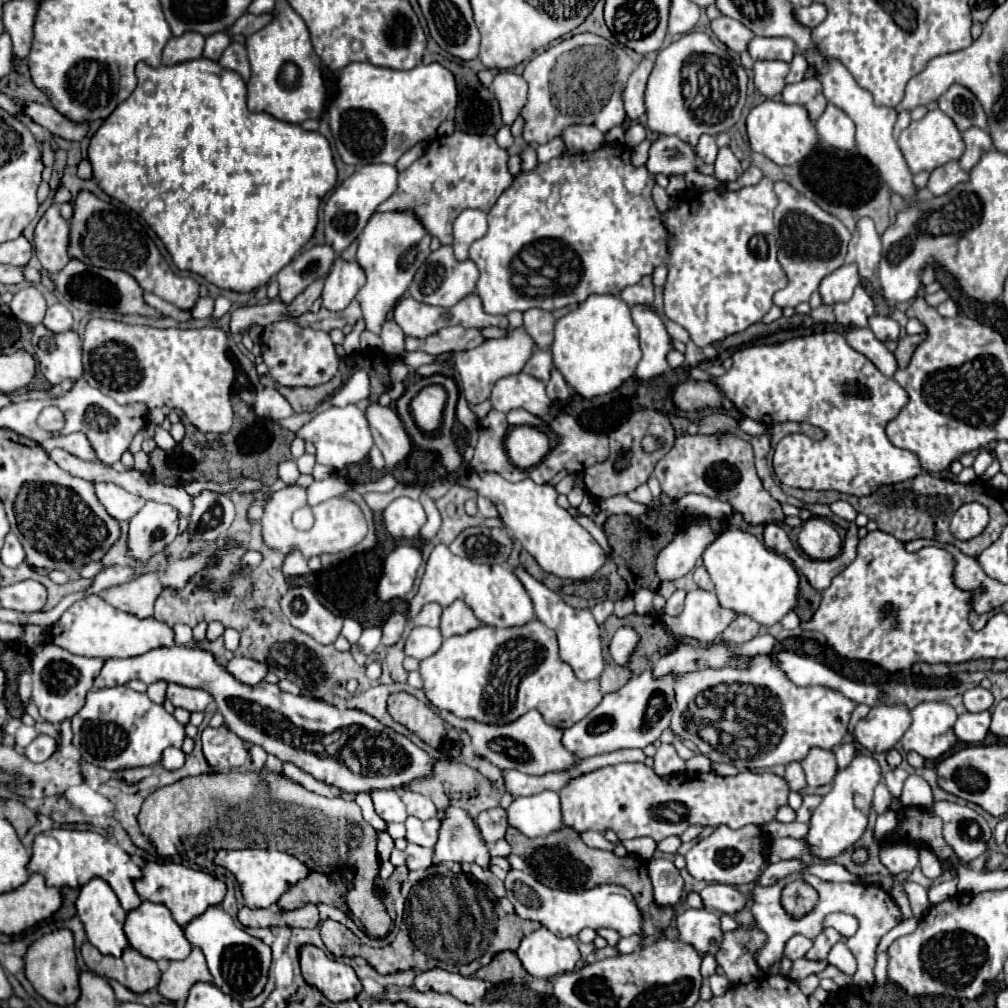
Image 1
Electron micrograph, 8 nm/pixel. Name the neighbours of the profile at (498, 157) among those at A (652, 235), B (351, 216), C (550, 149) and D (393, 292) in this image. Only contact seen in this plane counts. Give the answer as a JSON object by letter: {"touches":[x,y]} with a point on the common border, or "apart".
{"A":{"touches":[500,194]},"B":{"touches":[391,194]},"C":"apart","D":{"touches":[411,213]}}

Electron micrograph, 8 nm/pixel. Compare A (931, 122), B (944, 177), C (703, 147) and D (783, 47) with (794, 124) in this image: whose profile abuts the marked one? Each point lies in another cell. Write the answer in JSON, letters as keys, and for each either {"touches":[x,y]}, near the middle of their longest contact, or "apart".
{"A":"apart","B":"apart","C":"apart","D":"apart"}

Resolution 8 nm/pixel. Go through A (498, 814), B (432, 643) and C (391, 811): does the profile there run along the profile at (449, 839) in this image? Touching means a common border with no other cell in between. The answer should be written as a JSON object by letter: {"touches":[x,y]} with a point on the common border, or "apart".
{"A":{"touches":[480,833]},"B":"apart","C":"apart"}

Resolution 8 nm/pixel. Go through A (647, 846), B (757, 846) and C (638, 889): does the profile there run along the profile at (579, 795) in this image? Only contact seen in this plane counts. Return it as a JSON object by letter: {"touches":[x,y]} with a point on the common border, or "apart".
{"A":{"touches":[638,837]},"B":{"touches":[738,827]},"C":{"touches":[572,828]}}

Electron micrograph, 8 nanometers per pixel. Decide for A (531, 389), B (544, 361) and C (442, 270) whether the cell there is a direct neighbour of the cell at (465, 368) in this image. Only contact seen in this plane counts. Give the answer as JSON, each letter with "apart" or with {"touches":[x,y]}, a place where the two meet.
{"A":{"touches":[501,378]},"B":{"touches":[527,360]},"C":"apart"}

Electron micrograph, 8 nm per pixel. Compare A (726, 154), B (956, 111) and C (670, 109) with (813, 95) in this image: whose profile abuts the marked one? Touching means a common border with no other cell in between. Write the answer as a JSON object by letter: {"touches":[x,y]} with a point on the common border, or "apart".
{"A":"apart","B":"apart","C":"apart"}

